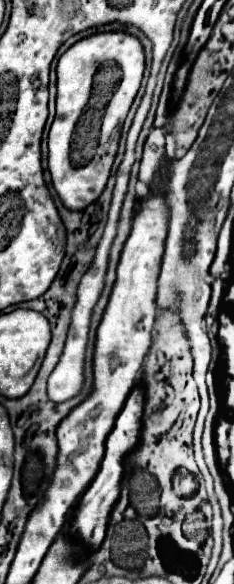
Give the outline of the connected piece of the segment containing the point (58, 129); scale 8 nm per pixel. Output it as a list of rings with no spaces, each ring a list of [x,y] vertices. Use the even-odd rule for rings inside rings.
[[[104,31],[104,33],[94,33],[78,43],[74,43],[60,59],[58,59],[58,97],[56,97],[56,117],[50,127],[48,135],[48,147],[50,147],[50,157],[48,157],[48,167],[52,173],[52,185],[58,191],[60,199],[64,205],[72,211],[80,211],[82,207],[94,203],[98,195],[102,195],[106,181],[110,177],[110,169],[114,163],[114,157],[118,153],[118,141],[120,141],[120,123],[126,119],[130,105],[140,89],[142,83],[142,73],[144,73],[144,49],[142,43],[130,35],[130,33],[118,33],[118,31]],[[106,59],[114,59],[122,71],[124,79],[114,91],[110,103],[106,107],[104,125],[102,125],[102,135],[99,137],[99,144],[96,149],[94,159],[84,165],[84,167],[72,167],[70,163],[70,142],[76,123],[83,113],[91,95],[93,77],[98,71],[98,63],[104,63]]]

